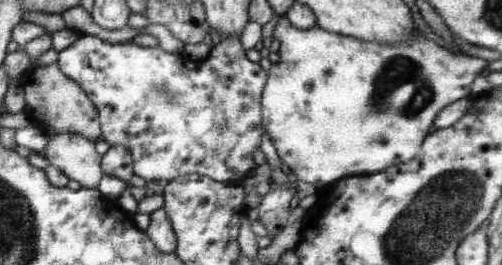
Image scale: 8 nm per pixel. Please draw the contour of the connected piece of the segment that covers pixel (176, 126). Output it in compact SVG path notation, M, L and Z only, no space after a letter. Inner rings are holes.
M81 35L74 43L65 47L62 51L55 53L55 61L59 67L59 71L68 79L75 82L77 86L84 92L84 95L95 106L98 113L100 125L100 138L108 143L109 147L123 147L129 151L131 155L131 163L134 175L147 181L171 181L176 177L190 174L203 175L219 183L239 186L248 177L250 169L253 169L253 152L259 149L259 139L261 139L261 114L259 101L261 101L261 91L266 81L266 72L261 69L258 63L251 63L245 57L245 51L240 45L237 38L223 38L204 59L190 61L184 54L165 53L159 46L156 47L140 47L134 45L131 41L122 44L111 45L103 42L102 39L90 35Z

